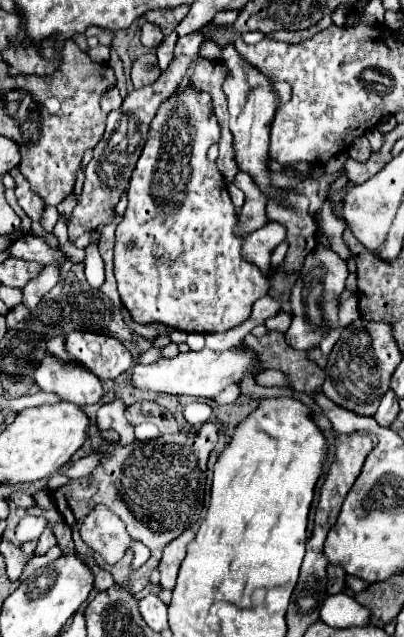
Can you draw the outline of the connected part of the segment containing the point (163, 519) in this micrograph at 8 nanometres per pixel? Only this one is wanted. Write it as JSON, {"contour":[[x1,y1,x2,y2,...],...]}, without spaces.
{"contour":[[204,423,198,435,194,437,186,437,182,433,160,435,150,441,134,441,128,447,104,443,100,451,108,453,108,457,100,461,100,465,94,469,90,477,70,481,68,485,56,489,58,493,54,501,64,521,72,529,72,537,82,539,80,525,86,513,90,513,98,503,104,503,112,513,116,513,124,521,130,537,142,541,152,551,148,563,136,573,130,573,132,551,128,551,116,565,108,565,98,553,94,553,98,565,110,571,116,583,128,585,132,593,140,593,142,589,146,589,152,571,158,569,158,563,162,559,162,549,176,535,180,535,184,529,188,529,200,519,204,507,206,461,216,441,218,441,216,423]]}

